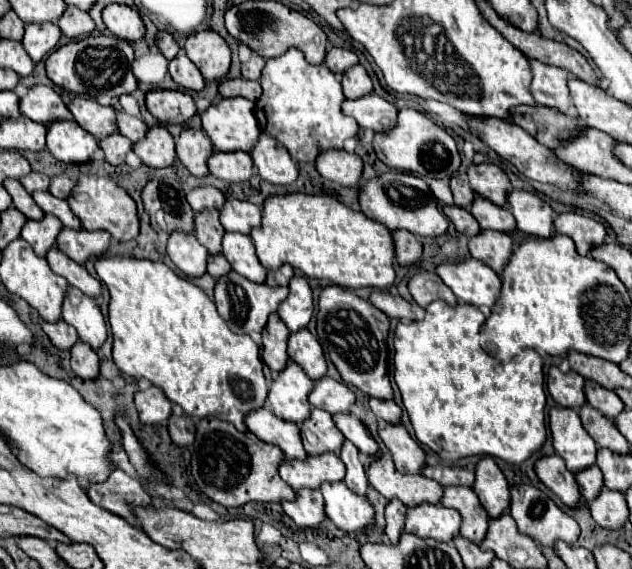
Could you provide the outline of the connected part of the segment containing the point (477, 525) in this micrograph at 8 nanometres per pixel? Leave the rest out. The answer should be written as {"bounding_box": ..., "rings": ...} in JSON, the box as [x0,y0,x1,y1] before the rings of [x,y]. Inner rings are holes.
{"bounding_box":[441,486,489,544],"rings":[[[449,486],[441,498],[441,504],[447,508],[455,508],[463,516],[461,536],[479,544],[489,528],[489,514],[483,510],[477,494],[465,486]]]}

